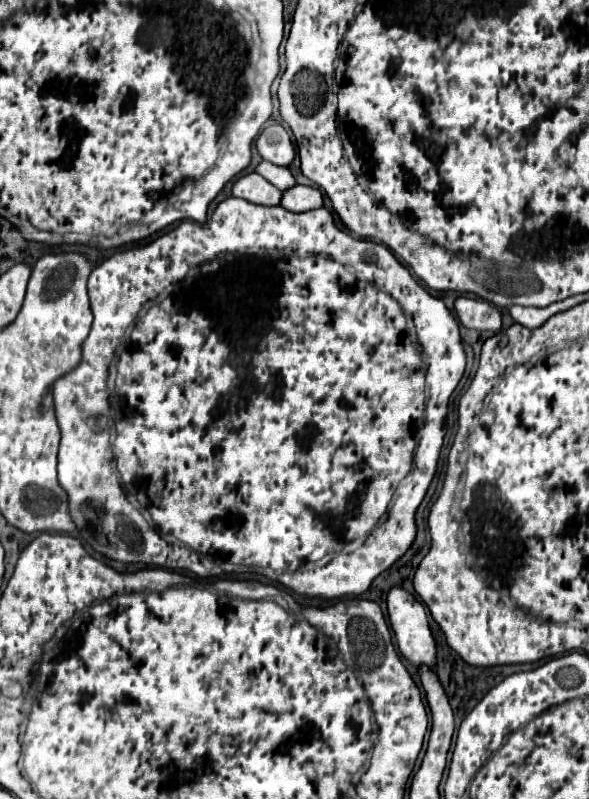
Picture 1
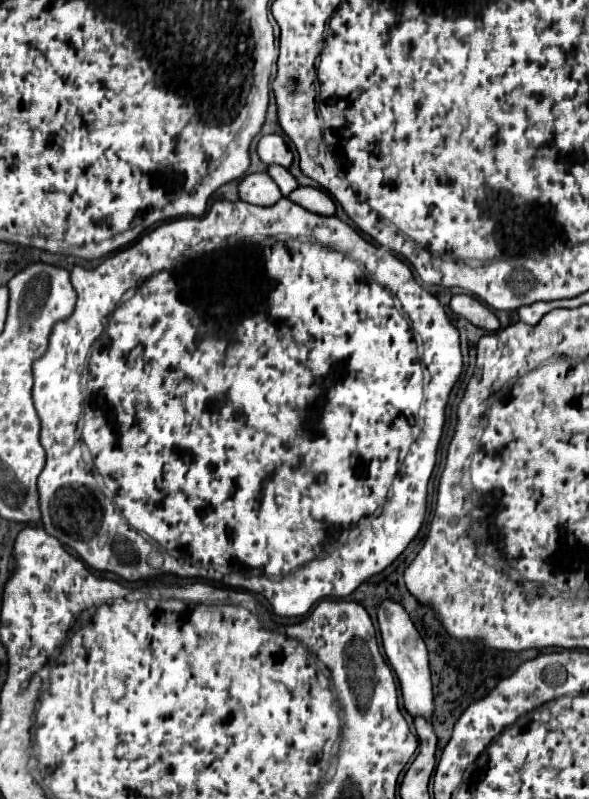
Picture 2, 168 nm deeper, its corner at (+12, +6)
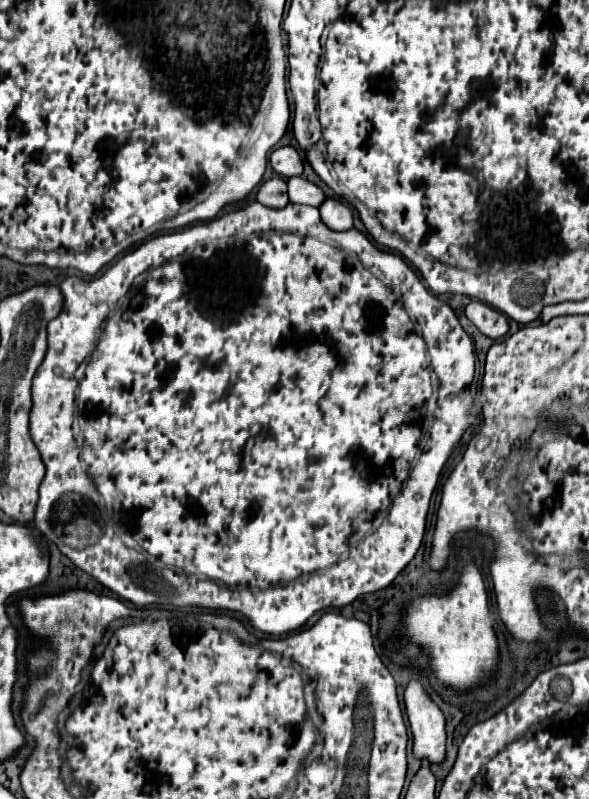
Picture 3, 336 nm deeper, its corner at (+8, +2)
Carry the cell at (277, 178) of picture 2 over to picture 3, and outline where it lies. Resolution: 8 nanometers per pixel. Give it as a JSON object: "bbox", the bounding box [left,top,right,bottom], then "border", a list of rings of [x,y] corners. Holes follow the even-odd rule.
{"bbox":[288,177,326,207],"border":[[[290,177],[288,179],[288,195],[292,203],[320,207],[326,201],[326,195],[320,187],[306,181],[304,177]]]}

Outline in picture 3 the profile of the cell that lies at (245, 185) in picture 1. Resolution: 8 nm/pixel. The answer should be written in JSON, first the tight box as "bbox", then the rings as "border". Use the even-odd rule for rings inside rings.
{"bbox":[256,177,288,209],"border":[[[274,177],[266,183],[260,185],[258,189],[258,195],[256,199],[262,203],[262,205],[268,205],[268,207],[274,207],[274,209],[280,209],[288,203],[288,193],[286,193],[286,179],[282,177]]]}

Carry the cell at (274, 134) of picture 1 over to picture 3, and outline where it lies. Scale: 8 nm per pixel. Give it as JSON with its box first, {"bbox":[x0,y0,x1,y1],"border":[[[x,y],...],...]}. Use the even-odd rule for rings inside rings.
{"bbox":[270,147,304,179],"border":[[[280,147],[280,149],[276,149],[270,155],[270,165],[284,179],[302,175],[302,169],[304,169],[302,159],[300,159],[300,155],[298,155],[298,151],[294,147]]]}

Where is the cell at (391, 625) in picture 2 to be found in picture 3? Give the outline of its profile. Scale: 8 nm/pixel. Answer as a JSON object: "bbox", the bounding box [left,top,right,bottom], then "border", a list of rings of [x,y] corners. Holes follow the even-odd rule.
{"bbox":[404,679,446,765],"border":[[[418,679],[410,681],[404,693],[404,703],[406,703],[410,731],[412,731],[414,757],[420,761],[426,759],[430,765],[444,763],[446,759],[444,715],[426,695]]]}

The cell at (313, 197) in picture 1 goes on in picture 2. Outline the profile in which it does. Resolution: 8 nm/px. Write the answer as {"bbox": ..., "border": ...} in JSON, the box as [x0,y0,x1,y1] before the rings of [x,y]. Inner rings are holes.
{"bbox":[288,187,336,215],"border":[[[298,187],[288,195],[288,199],[298,203],[300,207],[320,213],[320,215],[334,215],[334,211],[336,211],[330,195],[318,187]]]}

